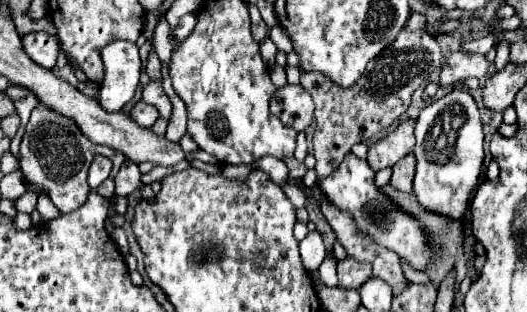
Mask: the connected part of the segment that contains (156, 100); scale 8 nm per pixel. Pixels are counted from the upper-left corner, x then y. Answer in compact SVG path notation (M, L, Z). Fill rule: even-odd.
M149 82L149 84L145 86L145 90L143 90L143 100L147 100L149 104L153 104L153 106L159 110L161 118L165 118L165 120L171 118L173 104L171 104L169 96L163 92L163 88L159 86L159 82Z

